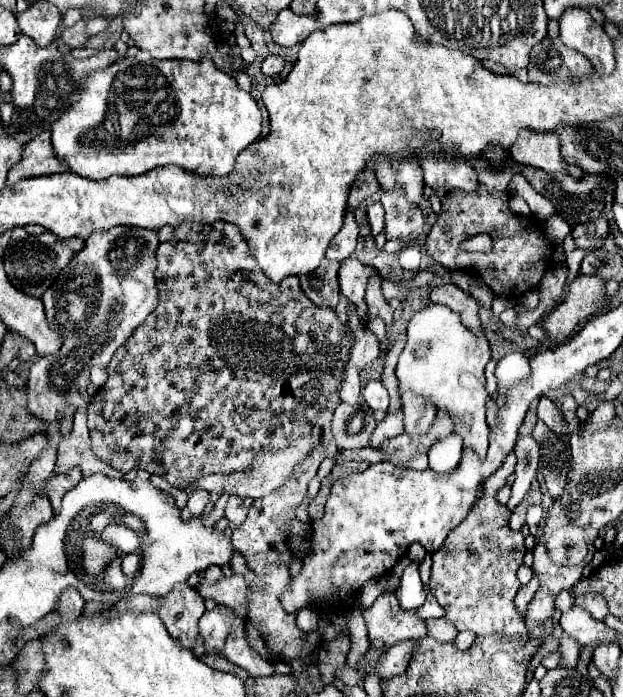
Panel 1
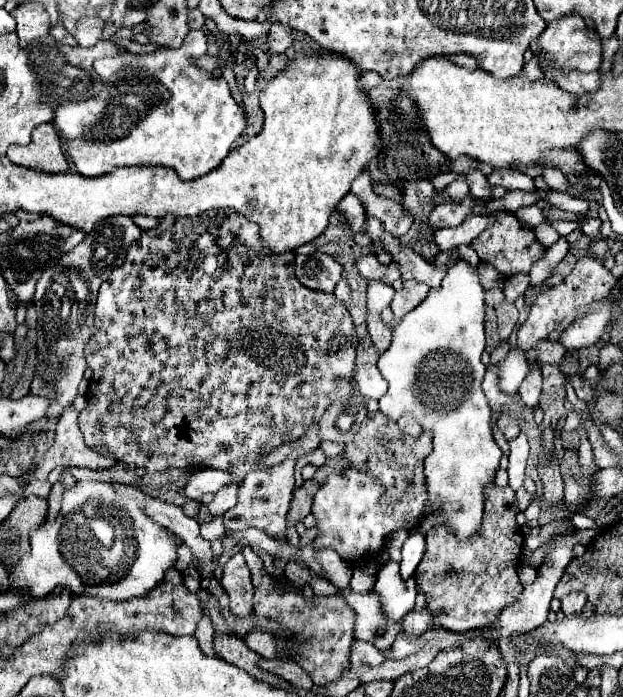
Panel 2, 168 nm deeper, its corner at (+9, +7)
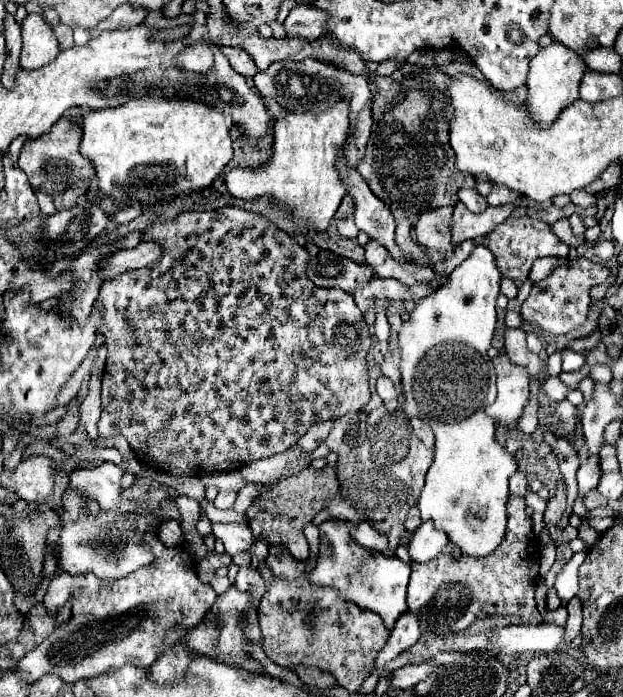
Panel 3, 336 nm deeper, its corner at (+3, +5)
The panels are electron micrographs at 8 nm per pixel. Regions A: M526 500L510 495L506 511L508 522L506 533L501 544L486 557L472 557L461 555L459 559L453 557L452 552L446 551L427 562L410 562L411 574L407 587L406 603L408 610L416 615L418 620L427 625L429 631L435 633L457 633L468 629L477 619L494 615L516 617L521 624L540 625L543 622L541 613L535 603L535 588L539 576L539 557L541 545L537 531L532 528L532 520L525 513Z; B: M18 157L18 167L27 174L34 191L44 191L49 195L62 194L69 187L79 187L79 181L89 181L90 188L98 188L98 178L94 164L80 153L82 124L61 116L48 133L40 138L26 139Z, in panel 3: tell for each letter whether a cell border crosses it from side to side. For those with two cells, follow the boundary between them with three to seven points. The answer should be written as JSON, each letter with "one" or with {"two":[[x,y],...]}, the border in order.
{"A":"one","B":"one"}

